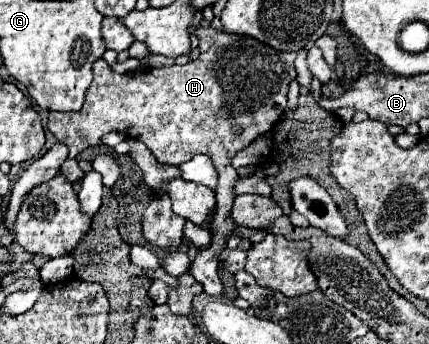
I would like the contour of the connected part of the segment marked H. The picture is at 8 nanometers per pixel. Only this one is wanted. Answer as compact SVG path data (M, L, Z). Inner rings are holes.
M198 26L196 28L196 36L200 40L200 44L198 44L200 56L196 60L190 60L184 66L152 68L150 74L148 74L148 70L116 74L106 64L104 58L98 58L94 62L94 80L92 80L90 88L86 90L86 102L84 102L82 110L78 110L78 112L56 112L56 110L50 110L48 128L58 138L58 142L68 146L68 150L70 150L68 158L76 158L82 150L102 144L104 134L108 134L112 130L144 142L150 148L150 152L156 156L156 160L162 162L162 164L180 166L180 164L188 162L196 154L208 154L214 160L214 166L218 170L216 216L212 218L212 226L210 226L210 232L212 232L214 238L212 238L212 244L208 248L202 248L202 250L196 252L196 256L194 256L194 260L190 264L190 274L202 286L208 288L206 294L220 296L222 282L218 278L218 258L220 258L222 250L226 248L226 242L228 242L232 230L236 228L236 224L238 226L246 226L246 228L268 230L272 226L272 222L282 216L282 210L270 198L254 196L254 194L240 194L234 200L234 184L238 180L238 174L232 168L230 160L234 158L236 152L240 152L242 148L252 144L256 136L268 132L278 122L278 118L282 116L282 112L286 108L288 86L290 86L290 82L296 76L296 70L294 70L296 52L280 52L280 50L274 50L274 48L266 46L264 42L258 42L256 38L250 38L250 36L244 36L244 34L232 34L232 32L216 30L212 26L206 26L206 28Z

